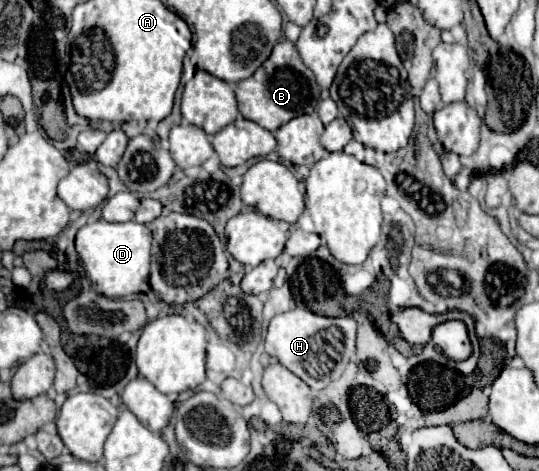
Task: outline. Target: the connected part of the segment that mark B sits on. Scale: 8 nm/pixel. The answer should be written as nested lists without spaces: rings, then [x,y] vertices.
[[[280,40],[270,58],[246,80],[242,80],[236,86],[236,98],[238,98],[238,110],[244,118],[260,124],[262,128],[276,132],[280,124],[286,124],[288,120],[308,114],[310,106],[314,106],[320,98],[320,86],[316,82],[314,72],[304,66],[296,44],[290,40]]]

